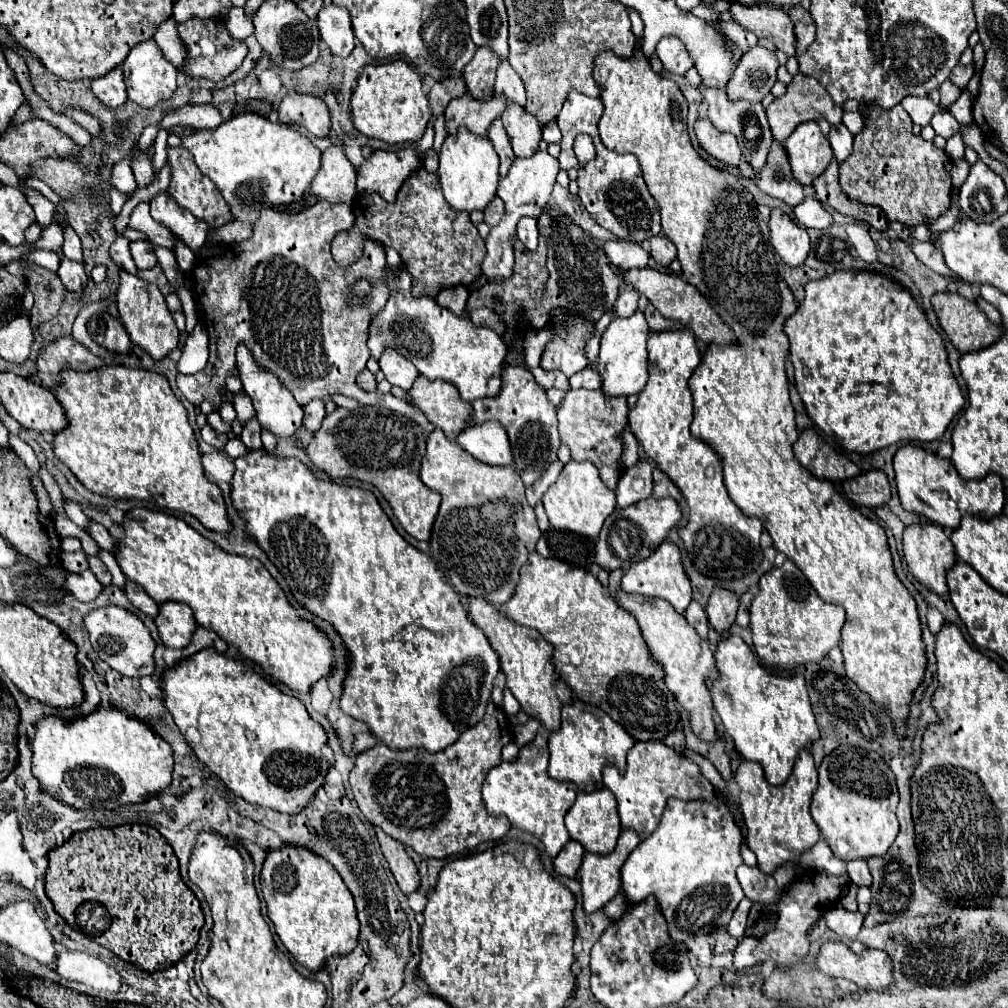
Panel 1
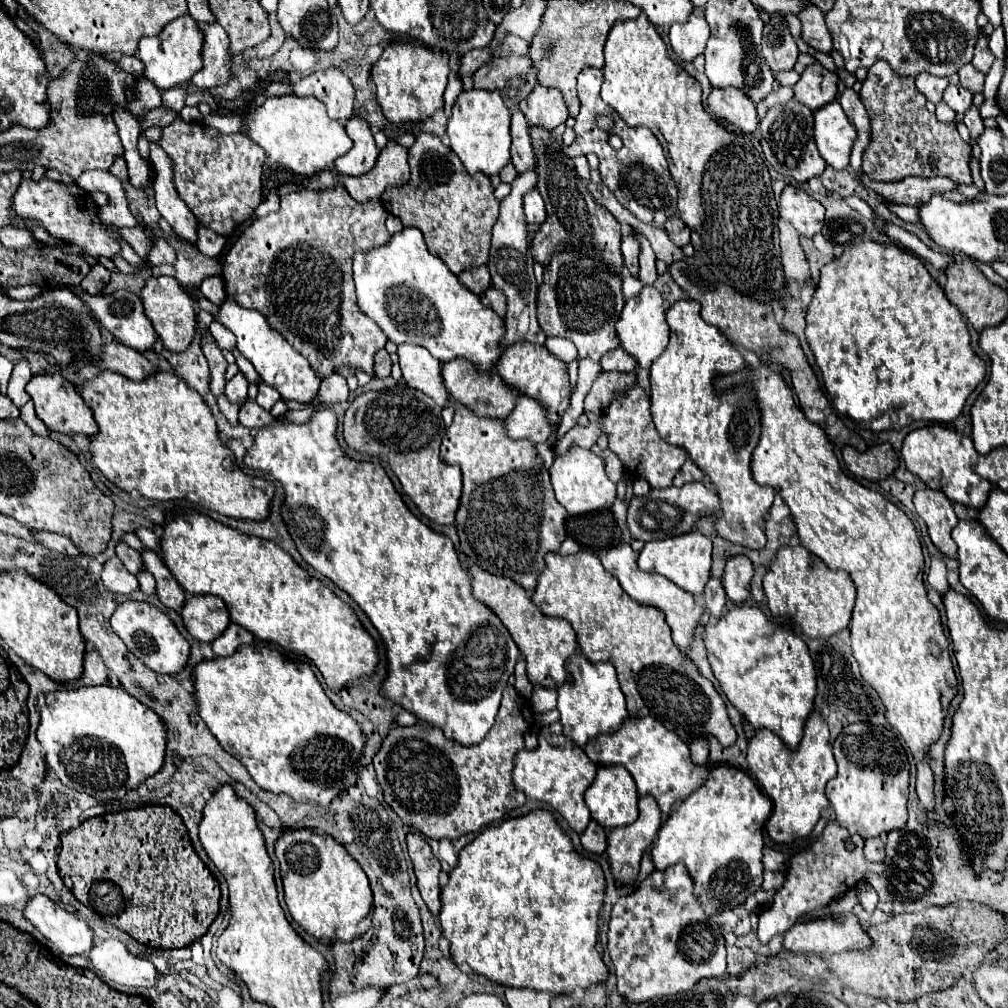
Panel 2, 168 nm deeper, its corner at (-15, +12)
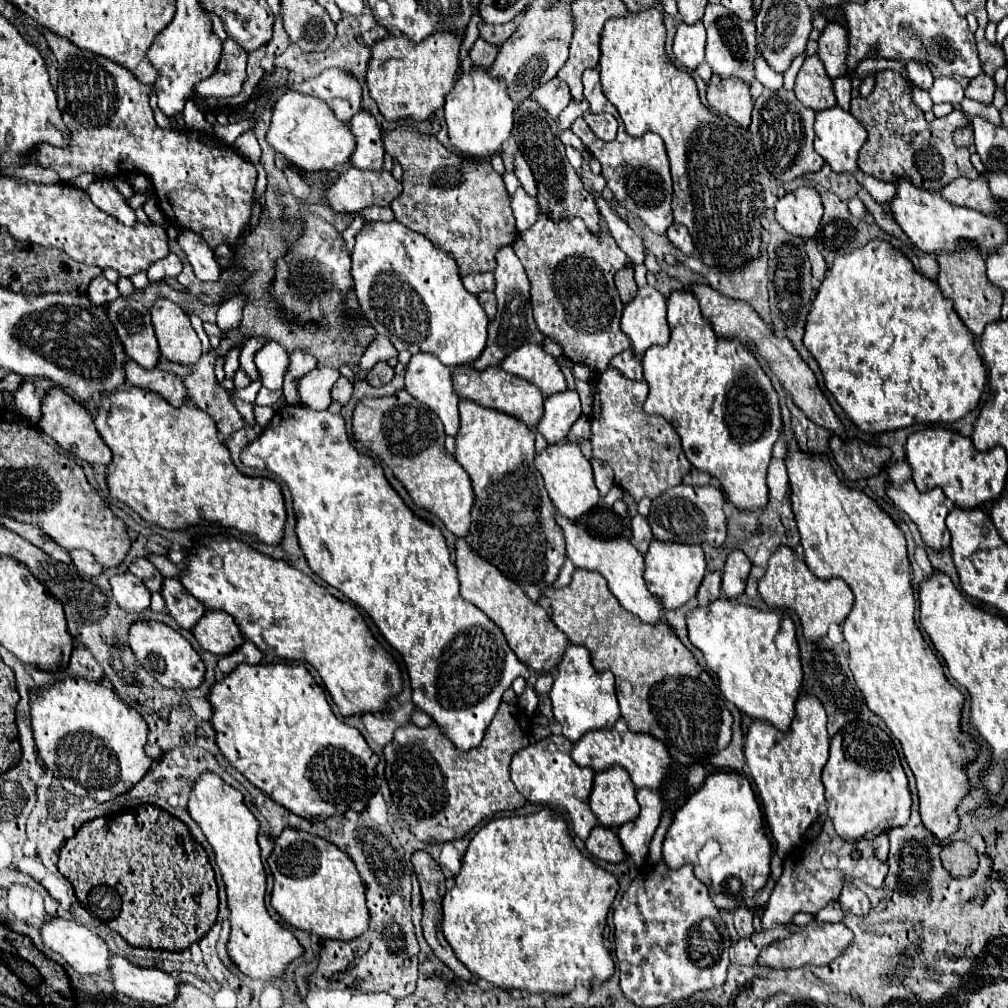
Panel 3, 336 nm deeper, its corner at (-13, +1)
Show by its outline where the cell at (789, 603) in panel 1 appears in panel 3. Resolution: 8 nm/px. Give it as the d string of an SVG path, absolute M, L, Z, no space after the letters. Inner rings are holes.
M779 547L771 559L769 559L769 567L767 567L767 573L765 577L759 581L759 593L763 597L763 601L767 603L769 609L791 609L797 613L797 617L801 619L801 625L803 625L803 635L809 643L813 641L819 641L821 637L827 635L829 631L829 625L831 623L843 623L845 617L849 615L851 607L853 607L853 593L849 589L849 585L843 581L843 579L819 579L815 577L809 567L805 565L805 561L801 557L795 555L793 549L789 547Z

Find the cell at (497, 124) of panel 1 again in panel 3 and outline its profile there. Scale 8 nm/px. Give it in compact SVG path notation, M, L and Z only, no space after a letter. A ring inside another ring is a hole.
M521 153L515 155L515 175L517 175L517 179L521 181L521 187L523 187L531 197L535 197L535 195L537 195L535 179L533 179L533 173L531 173L531 169L529 169L529 165L527 165L527 161L525 161L525 157L523 157Z

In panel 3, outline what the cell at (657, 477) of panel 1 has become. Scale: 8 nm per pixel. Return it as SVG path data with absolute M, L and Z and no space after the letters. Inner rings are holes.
M691 469L689 475L683 479L685 485L705 485L705 483L709 483L709 481L711 481L711 477L709 477L707 473L697 471L697 469Z

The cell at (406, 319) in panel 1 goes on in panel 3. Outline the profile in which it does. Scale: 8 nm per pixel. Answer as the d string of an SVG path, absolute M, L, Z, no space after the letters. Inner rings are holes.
M399 221L391 223L365 223L357 235L357 243L351 253L353 259L353 281L355 297L363 315L371 321L375 331L387 337L397 351L409 351L411 355L423 351L435 355L445 367L469 365L479 359L487 345L487 325L489 319L479 305L477 297L465 291L461 275L453 257L437 249L427 237L411 231Z

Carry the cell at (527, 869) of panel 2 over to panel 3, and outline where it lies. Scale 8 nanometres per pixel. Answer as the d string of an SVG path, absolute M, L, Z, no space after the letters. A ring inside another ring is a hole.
M543 809L525 817L495 819L471 839L455 885L443 897L443 935L457 959L479 979L501 989L561 997L577 985L591 989L613 975L615 967L603 945L603 929L617 889L617 879L575 847L557 811Z

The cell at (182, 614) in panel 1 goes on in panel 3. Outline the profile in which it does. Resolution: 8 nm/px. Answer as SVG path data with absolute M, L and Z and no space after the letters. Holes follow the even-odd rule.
M207 611L193 627L193 635L203 651L217 657L225 657L225 653L235 651L243 643L233 617L223 611Z

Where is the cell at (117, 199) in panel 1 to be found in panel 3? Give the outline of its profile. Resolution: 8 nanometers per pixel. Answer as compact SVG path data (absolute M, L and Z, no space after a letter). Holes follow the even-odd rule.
M225 39L223 41L223 53L221 53L221 61L217 65L217 71L213 75L213 79L201 81L195 85L193 89L193 97L233 97L239 95L245 83L245 65L247 65L247 53L233 41L233 39Z

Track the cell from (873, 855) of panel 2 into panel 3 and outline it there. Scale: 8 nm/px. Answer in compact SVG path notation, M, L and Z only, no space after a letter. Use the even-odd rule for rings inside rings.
M887 833L879 835L873 839L873 849L875 849L875 857L879 861L885 861L887 859L887 851L889 851L889 839L887 839Z

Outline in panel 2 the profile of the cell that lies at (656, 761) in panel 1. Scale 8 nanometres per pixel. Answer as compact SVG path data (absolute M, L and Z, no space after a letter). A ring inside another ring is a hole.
M627 718L615 734L599 734L597 738L601 742L601 754L593 750L591 744L585 744L583 750L591 758L591 762L603 766L603 764L621 764L625 766L635 784L639 796L653 794L657 798L657 804L663 812L663 816L669 816L671 808L677 802L683 802L693 790L697 790L707 780L707 768L695 766L689 758L687 744L677 736L671 734L663 724L659 724L655 718Z

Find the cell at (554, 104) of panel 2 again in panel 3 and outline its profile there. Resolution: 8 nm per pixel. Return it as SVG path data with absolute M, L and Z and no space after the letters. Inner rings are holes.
M551 79L547 81L541 89L537 89L533 95L531 95L553 119L559 117L559 113L571 103L571 95L569 95L569 89L563 81L559 79Z

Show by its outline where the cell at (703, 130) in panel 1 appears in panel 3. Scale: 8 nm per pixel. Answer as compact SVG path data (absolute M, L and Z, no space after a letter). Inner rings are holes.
M713 75L707 89L707 103L713 111L733 119L739 127L749 127L753 99L747 83L737 79L721 79Z

